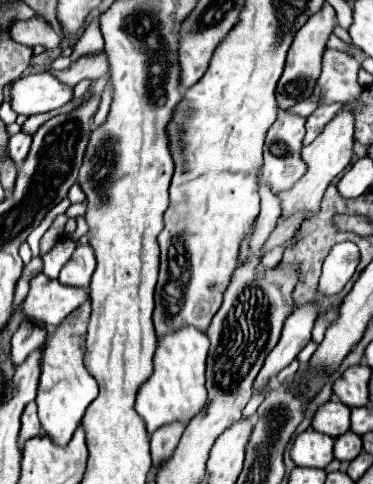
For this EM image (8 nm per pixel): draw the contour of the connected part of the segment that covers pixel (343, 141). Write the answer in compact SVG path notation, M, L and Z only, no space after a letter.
M339 110L335 114L335 118L323 128L323 132L309 144L303 148L301 152L301 158L305 160L307 164L307 174L291 188L291 190L285 190L285 192L279 192L279 198L281 198L281 214L283 216L291 216L299 210L305 210L305 216L313 216L317 210L319 210L319 204L321 204L321 198L323 198L323 192L327 190L327 186L331 184L331 180L341 174L347 164L351 162L351 156L353 156L353 144L355 144L355 112L353 110Z

